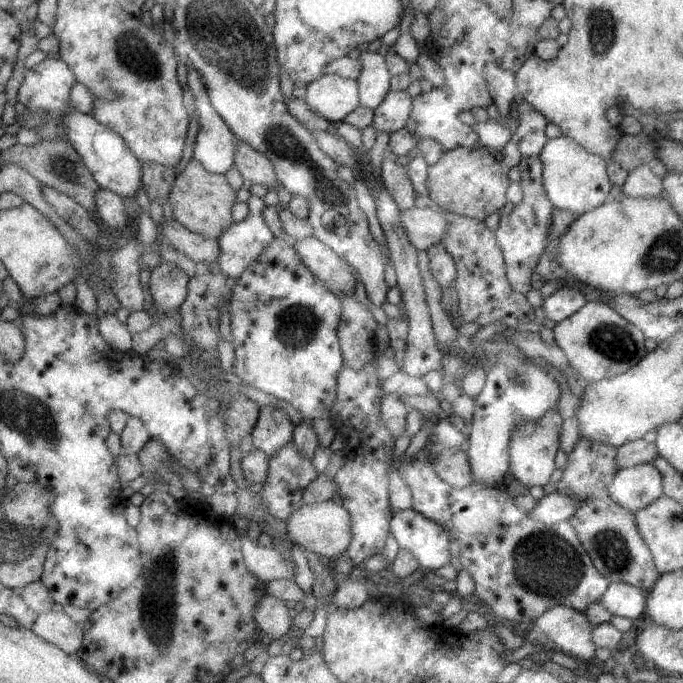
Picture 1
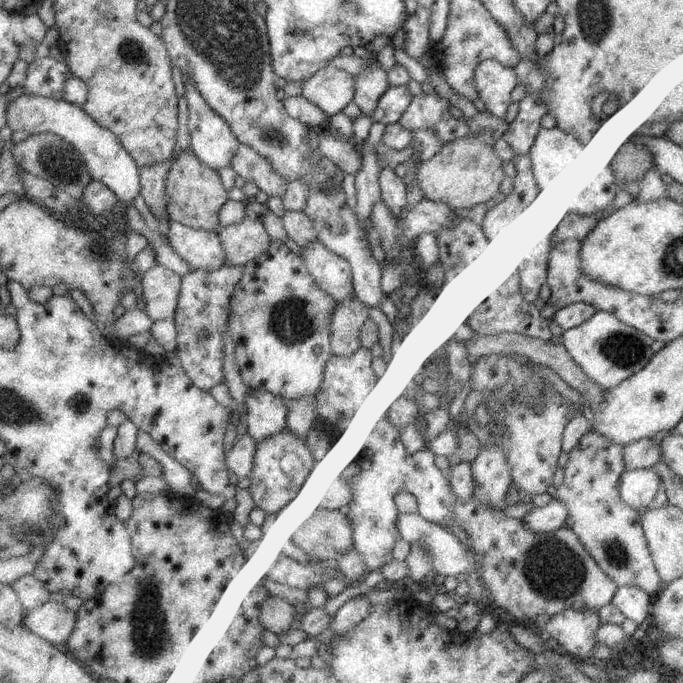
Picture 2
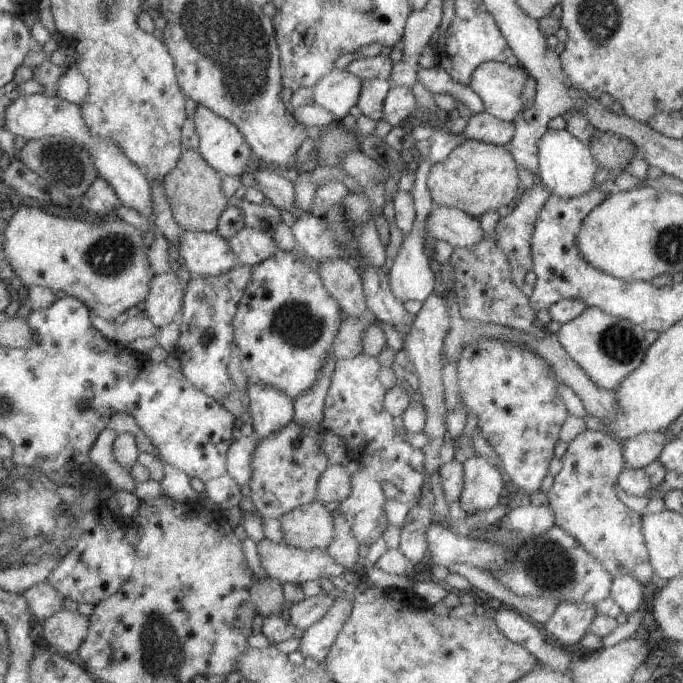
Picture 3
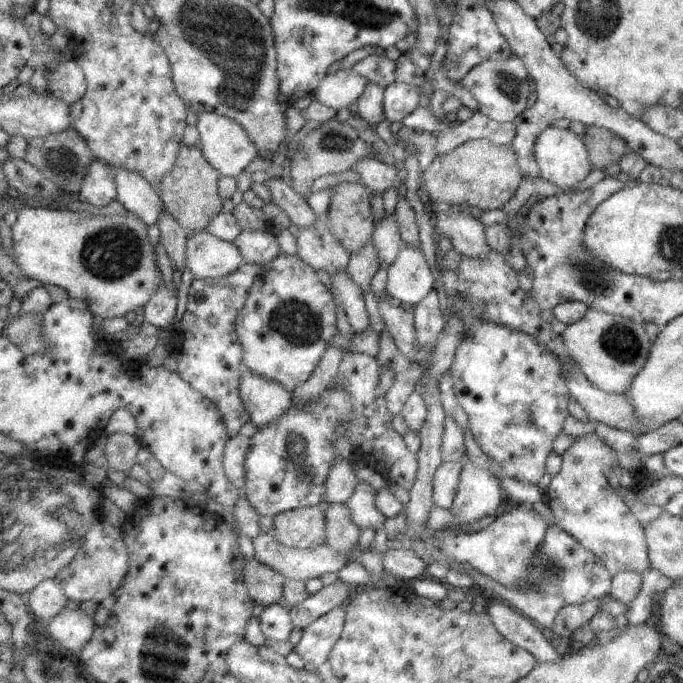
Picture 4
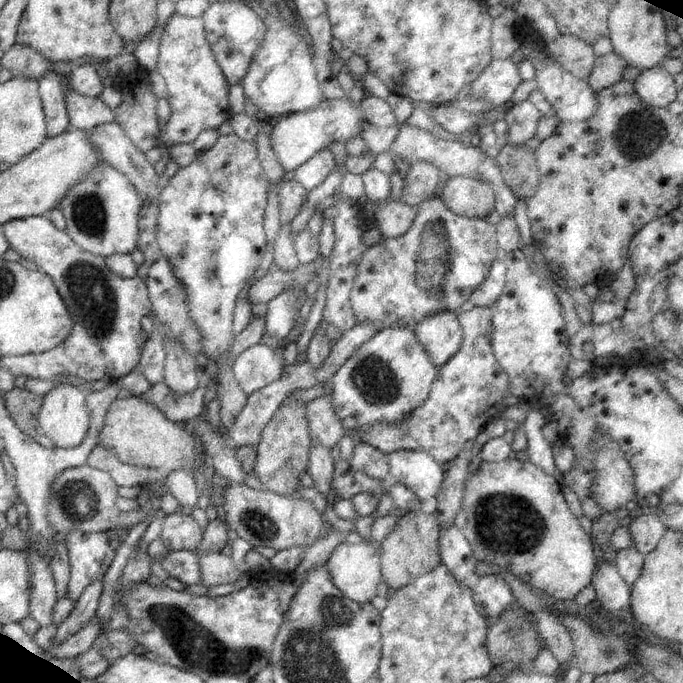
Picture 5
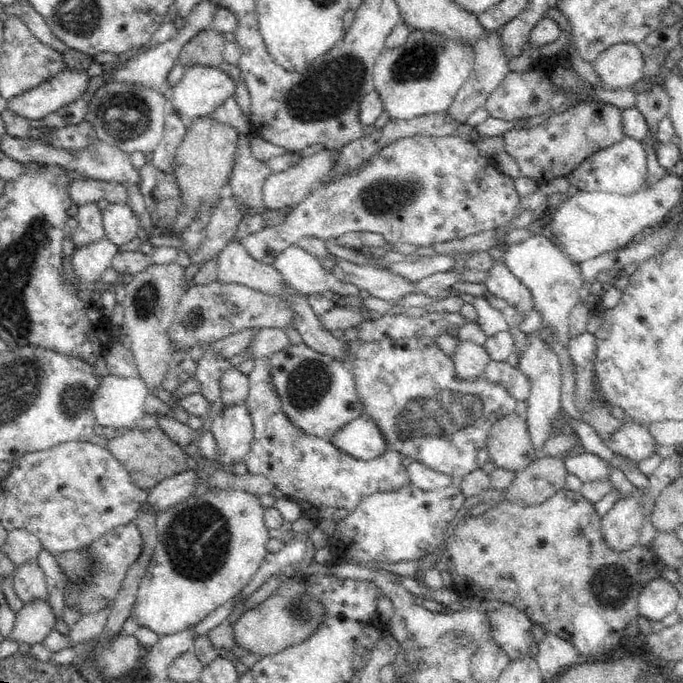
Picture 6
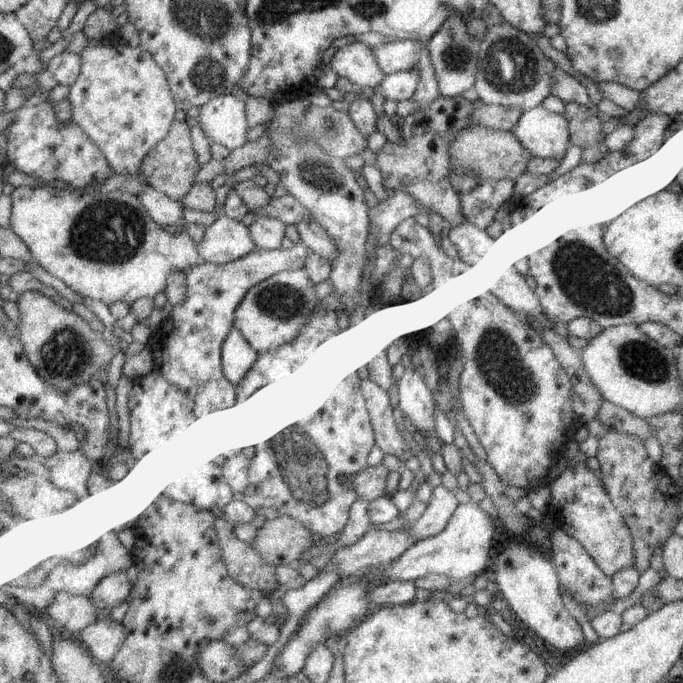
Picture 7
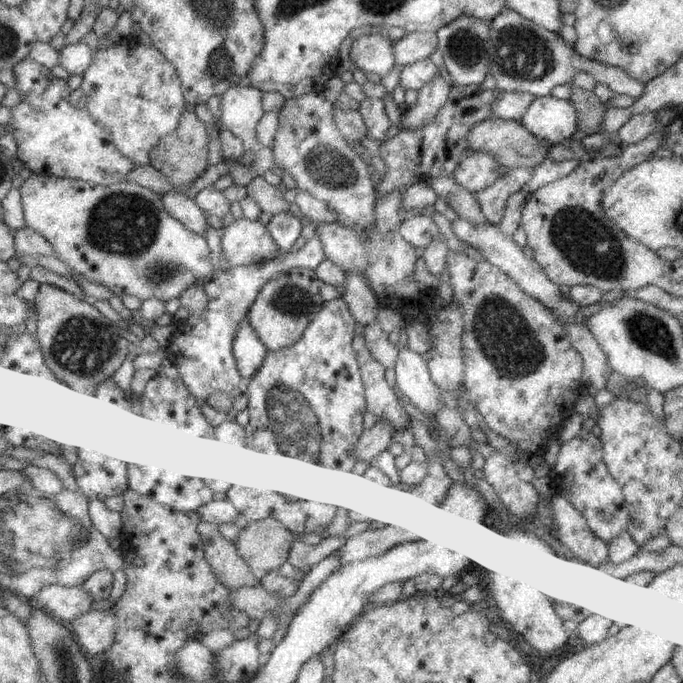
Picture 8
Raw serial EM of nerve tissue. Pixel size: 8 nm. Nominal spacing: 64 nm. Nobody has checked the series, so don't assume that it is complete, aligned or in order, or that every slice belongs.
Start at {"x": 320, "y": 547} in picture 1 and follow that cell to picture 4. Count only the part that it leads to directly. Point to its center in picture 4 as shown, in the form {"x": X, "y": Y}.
{"x": 305, "y": 528}

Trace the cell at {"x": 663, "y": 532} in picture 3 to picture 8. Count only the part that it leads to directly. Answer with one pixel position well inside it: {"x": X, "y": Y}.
{"x": 681, "y": 529}

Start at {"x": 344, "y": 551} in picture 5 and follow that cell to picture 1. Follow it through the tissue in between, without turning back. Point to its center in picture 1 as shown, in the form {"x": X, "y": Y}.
{"x": 217, "y": 146}

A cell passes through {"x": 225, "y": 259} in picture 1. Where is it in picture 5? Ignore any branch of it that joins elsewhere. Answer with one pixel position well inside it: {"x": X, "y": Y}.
{"x": 369, "y": 460}

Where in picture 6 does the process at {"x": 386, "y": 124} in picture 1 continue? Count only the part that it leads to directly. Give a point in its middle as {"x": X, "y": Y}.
{"x": 121, "y": 223}

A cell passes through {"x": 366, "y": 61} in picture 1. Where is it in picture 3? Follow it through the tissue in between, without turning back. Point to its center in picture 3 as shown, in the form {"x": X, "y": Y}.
{"x": 374, "y": 93}

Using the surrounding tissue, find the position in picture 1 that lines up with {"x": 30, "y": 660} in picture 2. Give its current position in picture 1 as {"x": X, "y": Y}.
{"x": 41, "y": 669}

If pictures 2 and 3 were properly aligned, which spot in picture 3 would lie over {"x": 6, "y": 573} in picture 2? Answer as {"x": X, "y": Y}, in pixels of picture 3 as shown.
{"x": 15, "y": 581}

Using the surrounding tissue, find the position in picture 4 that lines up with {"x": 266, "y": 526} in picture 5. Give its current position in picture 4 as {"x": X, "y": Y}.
{"x": 328, "y": 143}

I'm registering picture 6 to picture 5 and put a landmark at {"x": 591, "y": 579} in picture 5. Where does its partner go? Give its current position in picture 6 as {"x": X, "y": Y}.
{"x": 164, "y": 636}

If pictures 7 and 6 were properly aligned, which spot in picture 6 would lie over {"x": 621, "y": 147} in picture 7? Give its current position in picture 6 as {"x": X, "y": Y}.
{"x": 230, "y": 20}

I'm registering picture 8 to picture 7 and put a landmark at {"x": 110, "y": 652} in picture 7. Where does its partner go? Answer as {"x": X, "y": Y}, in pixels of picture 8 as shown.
{"x": 97, "y": 645}

